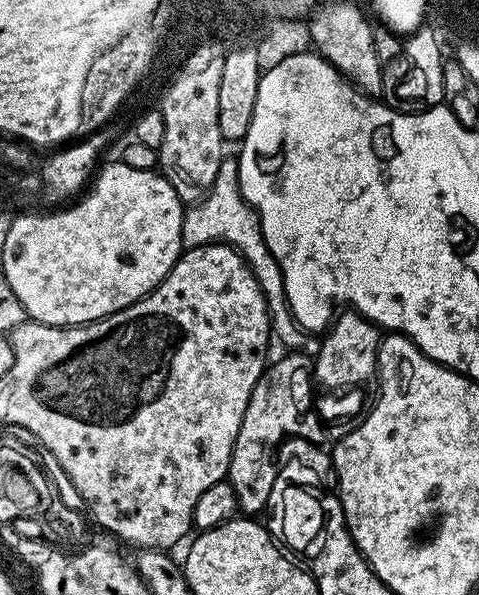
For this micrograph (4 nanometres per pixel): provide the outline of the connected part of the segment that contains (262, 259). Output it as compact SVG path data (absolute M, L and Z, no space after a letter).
M224 158L221 169L217 169L217 177L211 188L198 203L186 208L183 216L183 242L188 248L204 247L210 243L228 243L235 248L257 277L257 285L261 285L261 293L265 297L267 311L271 315L271 330L274 338L280 339L287 346L288 352L308 357L319 354L320 340L312 332L303 330L291 316L281 269L273 253L269 253L269 245L265 245L259 216L243 199L239 188L239 165L234 158Z

